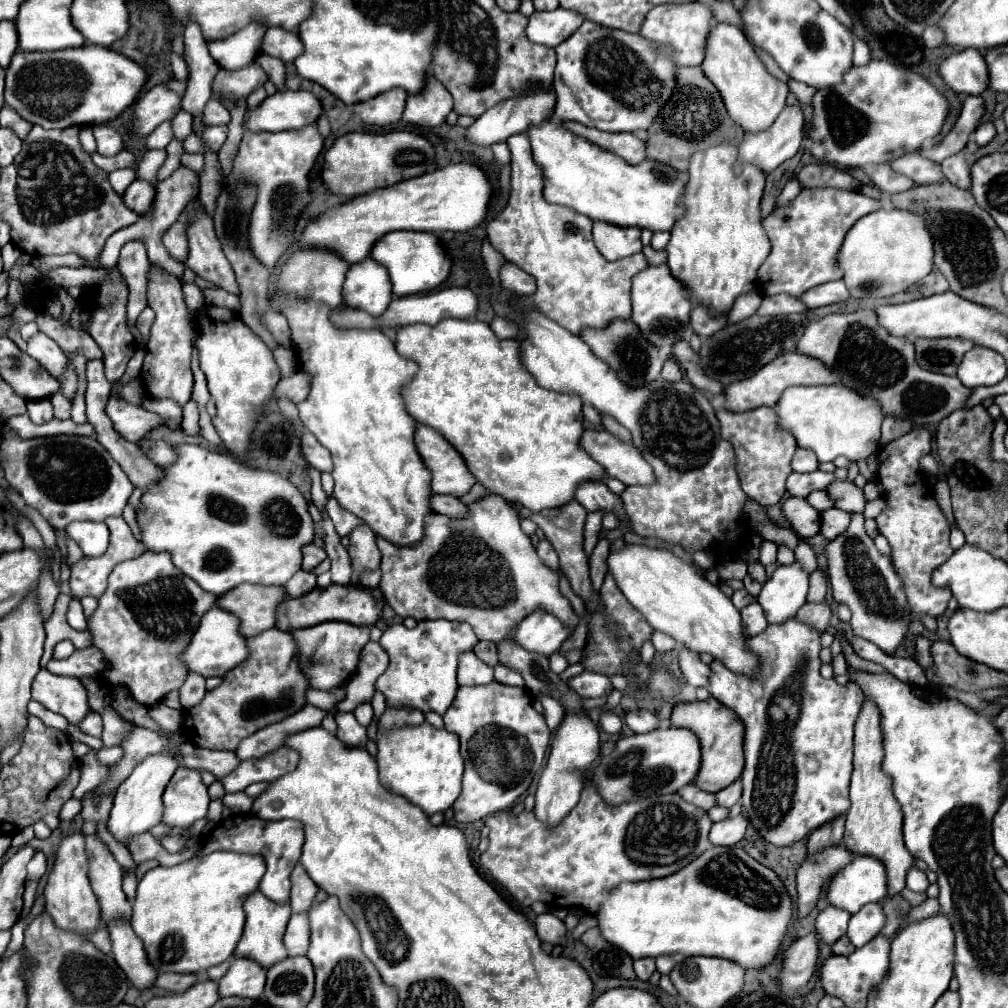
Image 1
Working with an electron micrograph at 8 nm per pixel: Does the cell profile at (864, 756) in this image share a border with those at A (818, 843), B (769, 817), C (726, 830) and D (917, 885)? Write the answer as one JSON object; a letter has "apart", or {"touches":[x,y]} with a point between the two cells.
{"A":{"touches":[844,829]},"B":{"touches":[853,757]},"C":"apart","D":{"touches":[906,875]}}

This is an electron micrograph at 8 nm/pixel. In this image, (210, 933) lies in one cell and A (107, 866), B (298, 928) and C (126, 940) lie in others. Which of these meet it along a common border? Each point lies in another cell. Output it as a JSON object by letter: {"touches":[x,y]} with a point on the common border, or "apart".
{"A":{"touches":[131,910]},"B":"apart","C":{"touches":[143,946]}}

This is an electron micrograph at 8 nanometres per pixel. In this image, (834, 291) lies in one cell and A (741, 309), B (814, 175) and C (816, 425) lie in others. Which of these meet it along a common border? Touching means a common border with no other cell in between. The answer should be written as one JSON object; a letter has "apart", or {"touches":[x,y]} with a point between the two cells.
{"A":"apart","B":"apart","C":"apart"}

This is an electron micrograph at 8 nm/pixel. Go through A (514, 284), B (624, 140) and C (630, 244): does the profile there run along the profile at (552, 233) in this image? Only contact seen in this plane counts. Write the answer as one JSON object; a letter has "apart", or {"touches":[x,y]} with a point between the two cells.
{"A":{"touches":[529,275]},"B":"apart","C":{"touches":[602,253]}}

